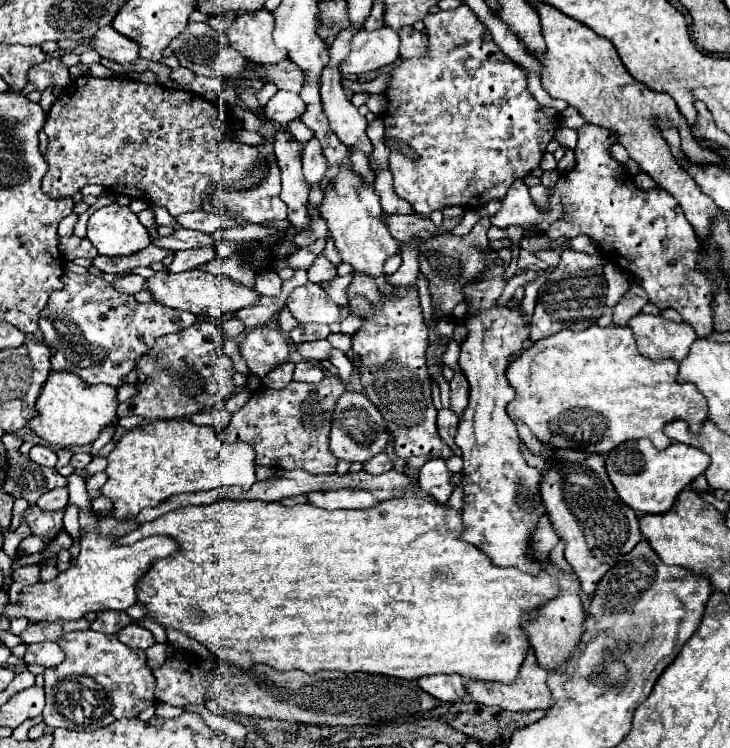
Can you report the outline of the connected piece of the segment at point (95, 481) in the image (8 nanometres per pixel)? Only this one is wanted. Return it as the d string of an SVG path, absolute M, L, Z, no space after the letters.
M102 471L102 473L96 473L96 475L92 475L92 477L88 477L88 481L86 481L86 489L88 489L88 495L92 497L92 499L96 499L96 497L100 497L100 487L106 483L106 473Z

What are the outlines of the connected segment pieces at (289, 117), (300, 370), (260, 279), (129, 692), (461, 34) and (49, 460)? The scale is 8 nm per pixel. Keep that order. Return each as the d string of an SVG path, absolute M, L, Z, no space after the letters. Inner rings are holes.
M278 91L268 101L268 105L264 107L264 117L284 127L284 125L288 125L294 119L300 119L304 109L306 109L306 105L304 105L304 101L300 99L298 93Z
M300 361L296 363L296 369L294 369L294 381L308 381L308 383L318 383L322 381L324 377L324 371L318 363L312 363L312 361Z
M264 271L256 275L256 285L258 293L266 295L266 297L280 297L282 293L282 279L274 273L274 271Z
M92 629L86 631L70 631L58 639L60 649L66 653L66 659L52 669L44 671L44 691L46 691L46 707L42 711L44 723L48 727L64 727L64 729L78 729L78 731L94 731L106 727L124 717L138 717L144 709L156 703L154 689L156 681L150 669L146 667L146 653L142 649L130 649L122 645L116 635L98 633Z
M464 3L454 11L428 13L424 19L428 31L428 55L424 59L400 61L390 71L390 81L384 91L388 109L382 113L386 141L400 141L416 151L416 159L390 151L390 171L394 175L394 191L406 199L416 213L430 215L444 207L484 207L492 199L506 197L514 179L522 179L536 169L546 145L558 129L558 113L542 107L528 91L524 69L514 63L494 43L488 27Z
M34 445L30 449L30 459L40 463L40 465L46 465L46 467L54 467L56 461L58 461L56 453L50 447L44 447L44 445Z

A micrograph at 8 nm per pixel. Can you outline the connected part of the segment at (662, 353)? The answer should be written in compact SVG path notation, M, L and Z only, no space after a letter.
M640 313L638 317L630 319L628 325L634 331L640 353L650 359L674 357L676 361L682 361L688 357L690 345L696 341L696 333L686 321L674 323L660 315Z

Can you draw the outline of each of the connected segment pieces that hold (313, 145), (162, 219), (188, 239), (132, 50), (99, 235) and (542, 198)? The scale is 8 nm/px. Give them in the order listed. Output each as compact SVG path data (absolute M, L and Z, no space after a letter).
M312 137L304 145L302 167L304 167L304 179L306 179L306 183L316 185L316 183L322 181L328 165L326 165L326 157L322 157L322 145L318 145L316 137Z
M150 205L152 209L154 209L154 213L156 213L156 223L158 225L166 225L166 227L172 227L172 229L180 229L182 225L178 225L176 223L176 219L164 209L164 207L156 207L156 205Z
M180 229L174 231L170 237L158 237L154 239L154 245L160 245L164 249L172 249L172 251L180 251L180 249L194 249L194 247L202 247L202 245L216 245L218 241L214 241L214 237L208 233L198 233L198 231L188 231L188 229Z
M102 27L94 35L94 49L100 57L116 61L120 65L134 65L138 57L138 43L130 41L130 37L122 37L114 27Z
M106 205L92 213L88 221L88 239L100 255L122 257L138 253L152 245L148 229L128 207Z
M534 185L534 187L530 187L530 195L534 197L534 201L536 201L536 205L538 205L540 209L544 209L544 207L548 205L548 189L546 189L544 185Z

